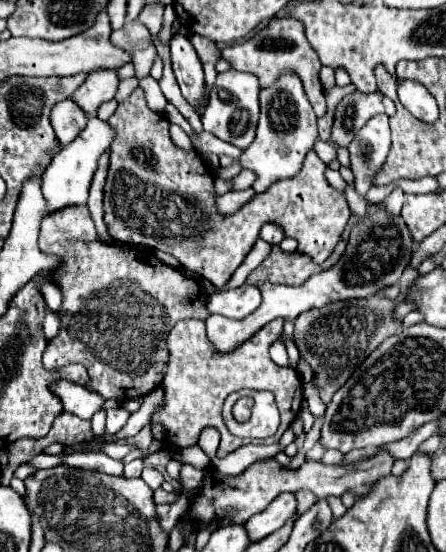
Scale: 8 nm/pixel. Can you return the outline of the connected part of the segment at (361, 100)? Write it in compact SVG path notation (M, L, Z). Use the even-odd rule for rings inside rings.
M379 90L373 94L363 92L347 94L337 106L331 142L339 146L349 146L359 128L363 128L371 116L381 112L383 112L383 94Z

